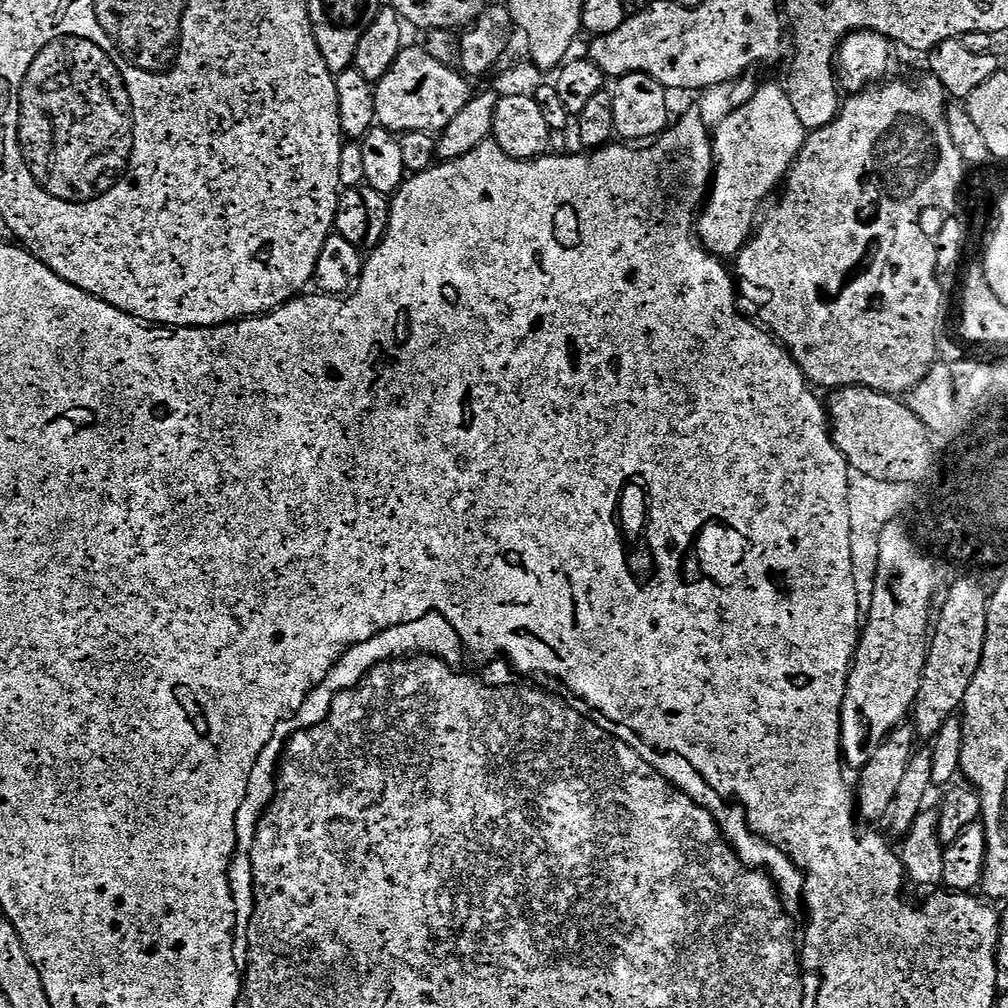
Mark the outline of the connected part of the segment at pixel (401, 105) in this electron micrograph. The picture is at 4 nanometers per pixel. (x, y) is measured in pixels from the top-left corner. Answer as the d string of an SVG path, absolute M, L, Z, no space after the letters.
M405 47L396 62L375 85L376 118L381 128L393 134L426 132L440 134L468 104L469 81L455 68L434 62L423 47Z

